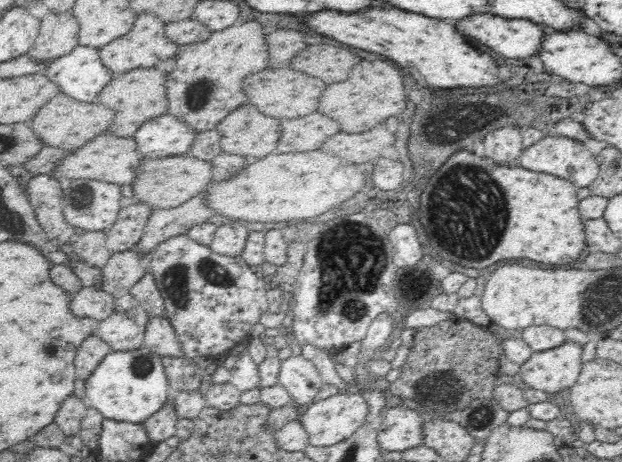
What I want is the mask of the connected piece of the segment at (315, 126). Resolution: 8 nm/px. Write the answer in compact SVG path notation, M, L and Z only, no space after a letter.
M302 116L302 120L286 120L286 124L282 124L278 152L310 152L310 148L318 148L326 136L334 136L334 132L338 132L338 124L334 124L334 120L326 120L326 116Z

